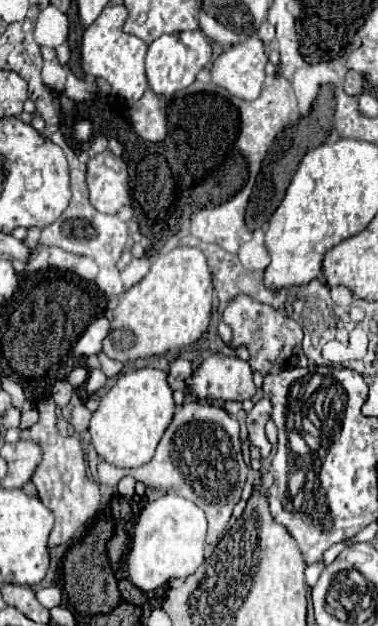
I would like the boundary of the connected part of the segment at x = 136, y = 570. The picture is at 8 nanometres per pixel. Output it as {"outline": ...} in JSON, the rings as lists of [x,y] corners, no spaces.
{"outline":[[[164,495],[148,503],[140,513],[134,527],[132,549],[128,553],[128,579],[142,591],[154,591],[170,579],[186,579],[204,563],[204,537],[206,537],[206,515],[200,507],[180,495]]]}

